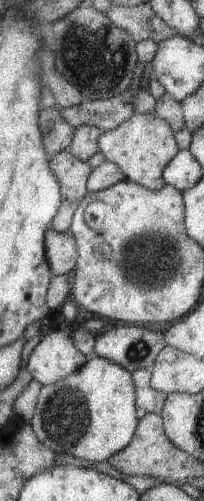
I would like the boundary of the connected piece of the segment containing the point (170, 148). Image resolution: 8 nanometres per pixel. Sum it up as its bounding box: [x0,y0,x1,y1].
[97,113,179,190]

